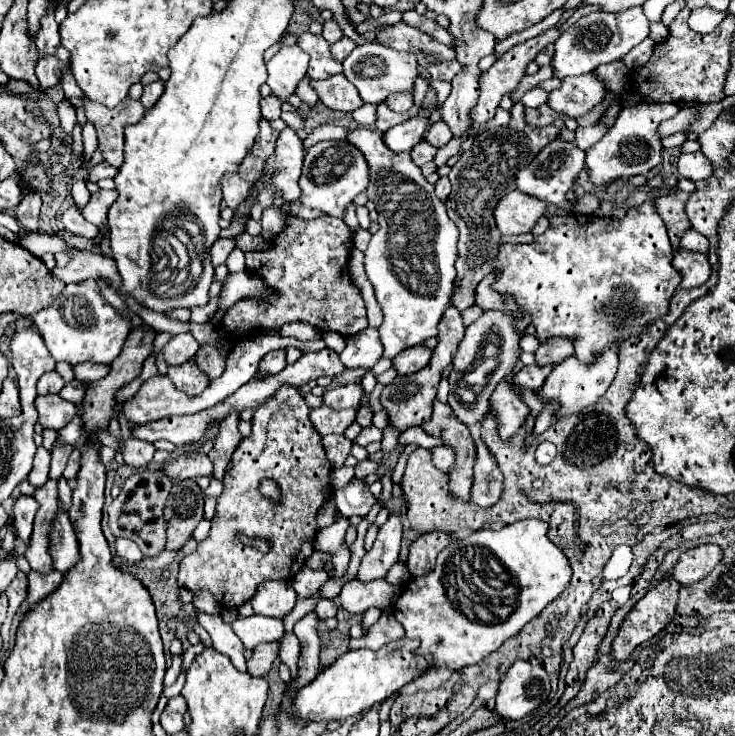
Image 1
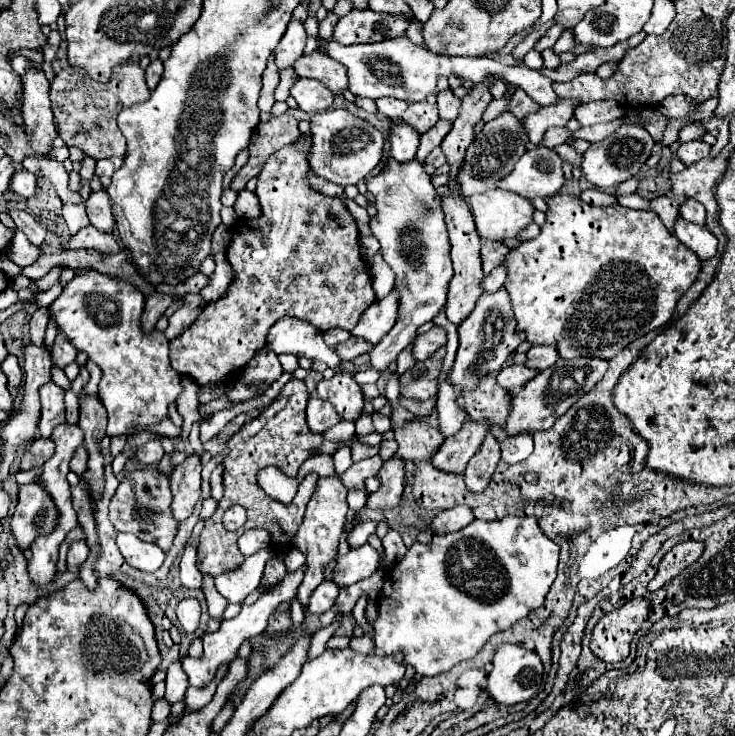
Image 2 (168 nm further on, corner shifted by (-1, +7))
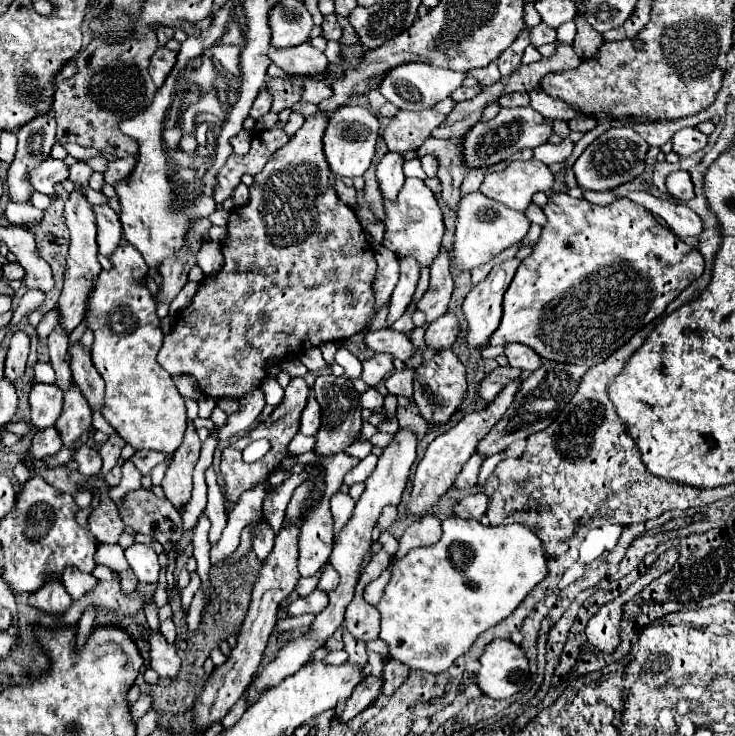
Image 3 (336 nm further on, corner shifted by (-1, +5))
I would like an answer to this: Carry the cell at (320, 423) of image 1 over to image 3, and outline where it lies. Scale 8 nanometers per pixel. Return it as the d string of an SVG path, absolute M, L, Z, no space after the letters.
M310 391L308 405L300 417L300 433L302 435L316 435L318 427L320 427L320 417L322 417L322 409L314 397L314 391Z

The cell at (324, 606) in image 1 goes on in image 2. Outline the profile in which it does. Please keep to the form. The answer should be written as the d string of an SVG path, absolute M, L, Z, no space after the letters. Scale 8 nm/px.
M322 581L320 587L310 595L306 611L320 615L336 603L336 597L338 597L338 585L334 585L334 581Z

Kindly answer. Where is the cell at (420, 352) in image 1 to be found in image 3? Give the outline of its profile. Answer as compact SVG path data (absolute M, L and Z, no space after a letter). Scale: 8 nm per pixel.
M444 313L442 317L438 317L428 325L424 341L430 351L442 351L454 345L458 333L460 333L458 319L452 313Z

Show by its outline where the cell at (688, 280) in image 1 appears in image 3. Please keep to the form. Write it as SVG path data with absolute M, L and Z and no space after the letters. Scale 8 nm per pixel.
M632 191L628 193L628 199L646 207L652 215L658 215L666 221L666 225L680 237L680 239L692 239L694 245L698 245L698 237L702 235L702 219L688 209L686 205L678 201L664 201L660 197L654 197L644 191Z

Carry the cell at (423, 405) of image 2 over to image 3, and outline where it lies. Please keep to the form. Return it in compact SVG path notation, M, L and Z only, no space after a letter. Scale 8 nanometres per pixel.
M402 369L402 371L394 371L388 379L386 379L386 389L388 389L388 393L392 393L392 395L396 395L396 397L406 397L410 403L414 403L414 399L412 399L412 375L414 375L414 371L410 371L410 369Z

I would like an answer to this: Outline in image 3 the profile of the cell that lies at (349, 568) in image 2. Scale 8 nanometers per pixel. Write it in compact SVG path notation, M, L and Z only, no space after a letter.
M326 565L322 571L322 577L318 581L318 589L330 593L332 589L336 589L336 585L338 585L338 571L332 565Z

